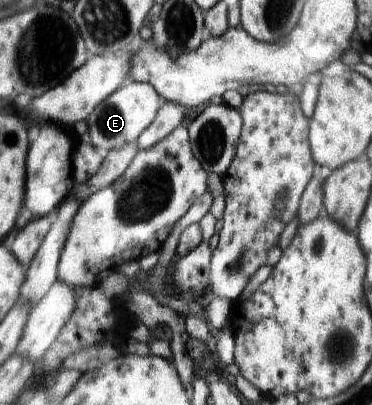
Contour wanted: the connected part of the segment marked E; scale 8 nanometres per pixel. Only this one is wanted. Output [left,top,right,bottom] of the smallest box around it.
[86,77,161,153]

